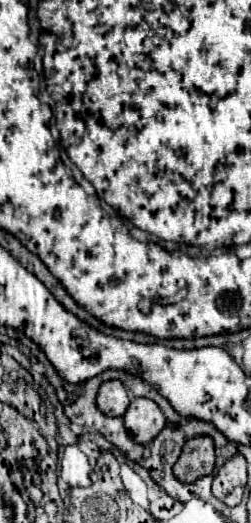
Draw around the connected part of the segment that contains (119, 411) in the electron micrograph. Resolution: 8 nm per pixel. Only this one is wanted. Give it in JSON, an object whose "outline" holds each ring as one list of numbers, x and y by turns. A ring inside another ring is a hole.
{"outline":[[111,379,105,381,99,387,99,395,97,395,97,407,109,415,109,417,117,417,123,415,129,407,129,395,125,385,119,379]]}

